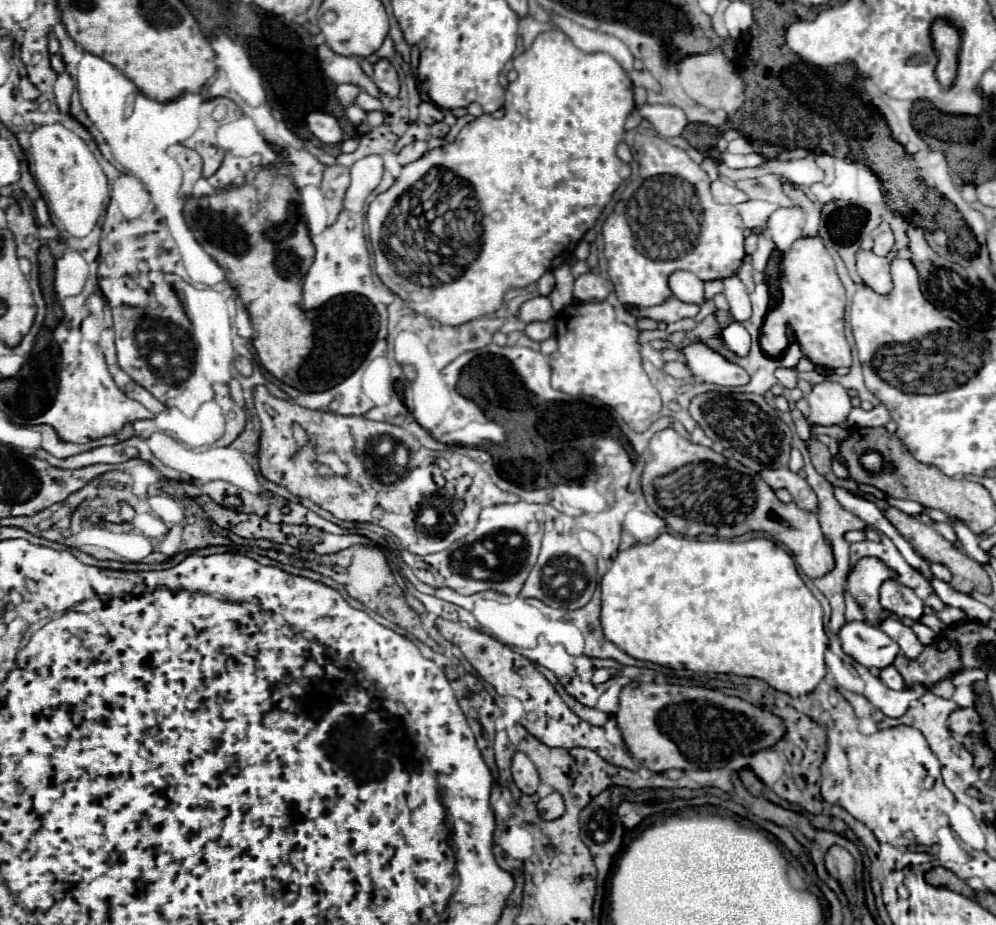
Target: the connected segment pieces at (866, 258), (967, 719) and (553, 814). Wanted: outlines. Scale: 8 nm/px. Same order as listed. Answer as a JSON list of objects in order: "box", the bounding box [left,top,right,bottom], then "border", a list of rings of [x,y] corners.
[{"box":[857,252,893,296],"border":[[[859,252],[857,254],[857,272],[863,282],[875,290],[877,294],[887,296],[893,290],[893,280],[889,274],[891,262],[887,258],[879,258],[873,252]]]},{"box":[949,708,979,734],"border":[[[959,708],[949,716],[949,730],[953,734],[971,734],[979,726],[979,714],[975,708]]]},{"box":[537,792,565,820],"border":[[[551,792],[549,796],[539,800],[537,808],[545,820],[557,820],[565,812],[565,802],[563,802],[563,796],[559,792]]]}]

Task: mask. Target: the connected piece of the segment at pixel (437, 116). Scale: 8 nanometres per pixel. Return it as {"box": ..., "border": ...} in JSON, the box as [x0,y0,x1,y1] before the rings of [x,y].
{"box":[419,102,443,126],"border":[[[421,102],[421,106],[419,106],[419,120],[431,126],[431,124],[443,120],[443,112],[431,102]]]}

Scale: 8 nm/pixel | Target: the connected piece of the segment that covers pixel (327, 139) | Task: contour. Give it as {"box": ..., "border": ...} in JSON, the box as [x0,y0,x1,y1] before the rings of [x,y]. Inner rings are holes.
{"box":[305,110,341,144],"border":[[[313,110],[305,116],[305,122],[307,122],[309,132],[313,136],[317,136],[321,142],[325,142],[325,144],[341,142],[341,128],[331,114],[321,112],[321,110]]]}

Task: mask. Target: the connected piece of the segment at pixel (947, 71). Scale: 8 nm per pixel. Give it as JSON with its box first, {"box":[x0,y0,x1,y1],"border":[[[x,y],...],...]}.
{"box":[931,20,961,86],"border":[[[935,20],[931,26],[931,40],[933,40],[933,50],[937,54],[937,68],[935,76],[943,86],[951,86],[955,78],[955,68],[957,68],[957,54],[961,46],[961,36],[955,26],[949,26],[947,20]]]}

